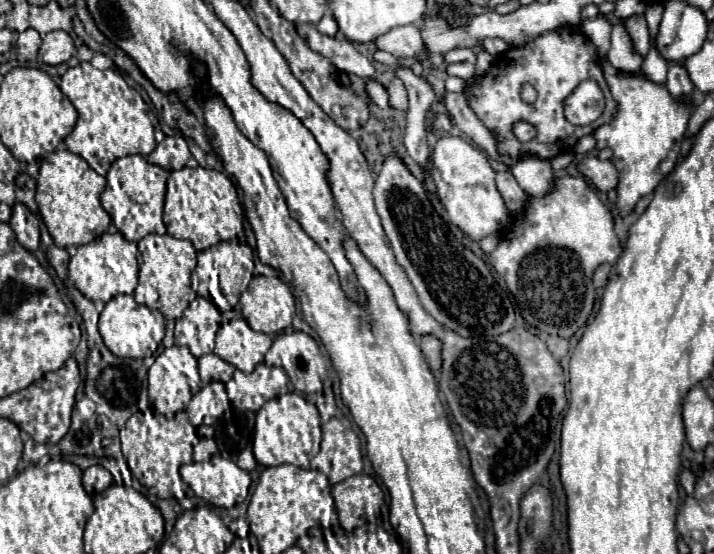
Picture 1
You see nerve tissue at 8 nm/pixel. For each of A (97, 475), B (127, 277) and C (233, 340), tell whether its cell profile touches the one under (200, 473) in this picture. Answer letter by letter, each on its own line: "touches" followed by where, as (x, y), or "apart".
A: apart
B: apart
C: apart

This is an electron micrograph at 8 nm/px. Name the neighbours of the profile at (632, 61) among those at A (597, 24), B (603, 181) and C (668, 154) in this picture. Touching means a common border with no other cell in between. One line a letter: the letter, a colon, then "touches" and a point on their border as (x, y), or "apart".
A: touches (610, 41)
B: apart
C: touches (620, 71)

